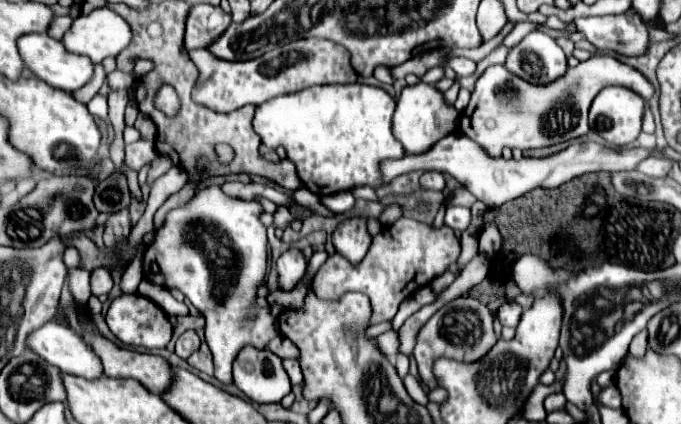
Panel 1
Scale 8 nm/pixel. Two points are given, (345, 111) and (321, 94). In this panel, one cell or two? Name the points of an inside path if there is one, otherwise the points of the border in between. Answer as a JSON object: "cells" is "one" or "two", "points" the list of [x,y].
{"cells":"one","points":[[336,97]]}

